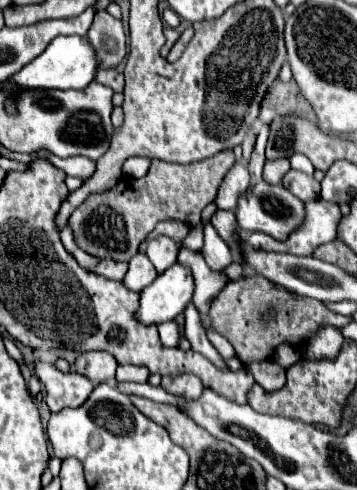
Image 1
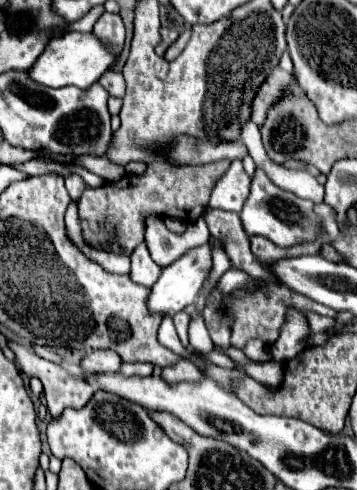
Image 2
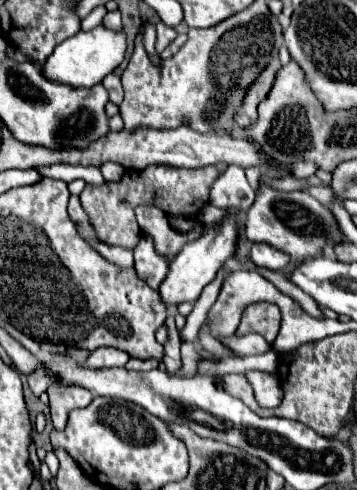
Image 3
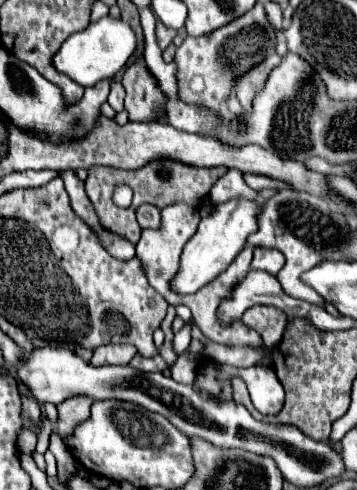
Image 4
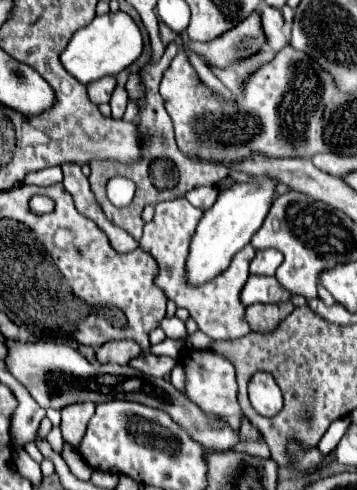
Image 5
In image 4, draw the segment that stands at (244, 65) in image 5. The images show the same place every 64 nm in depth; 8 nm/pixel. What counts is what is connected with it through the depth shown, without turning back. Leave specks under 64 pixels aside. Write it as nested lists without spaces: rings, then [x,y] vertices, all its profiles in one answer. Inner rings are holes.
[[[272,52],[272,56],[268,56],[268,60],[260,62],[256,68],[252,68],[252,72],[248,72],[248,76],[244,76],[244,80],[238,80],[236,96],[238,96],[238,100],[240,100],[240,104],[246,112],[252,108],[254,96],[264,88],[264,82],[268,80],[268,74],[278,64],[280,64],[280,56],[276,52]]]

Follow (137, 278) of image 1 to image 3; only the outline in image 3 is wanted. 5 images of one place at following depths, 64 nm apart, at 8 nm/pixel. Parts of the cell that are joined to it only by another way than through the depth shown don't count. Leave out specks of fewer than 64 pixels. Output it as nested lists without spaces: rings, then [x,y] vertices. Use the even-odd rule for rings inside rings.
[[[144,234],[140,244],[134,248],[134,270],[154,290],[160,286],[160,280],[164,280],[164,272],[168,270],[168,260],[154,252],[148,234]]]

